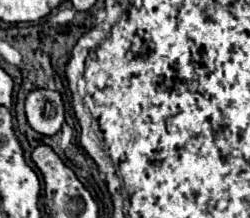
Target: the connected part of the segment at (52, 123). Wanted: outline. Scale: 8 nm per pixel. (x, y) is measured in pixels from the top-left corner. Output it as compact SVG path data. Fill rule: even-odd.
M33 90L25 98L25 112L29 126L45 136L53 136L65 122L65 108L61 94L55 90Z

